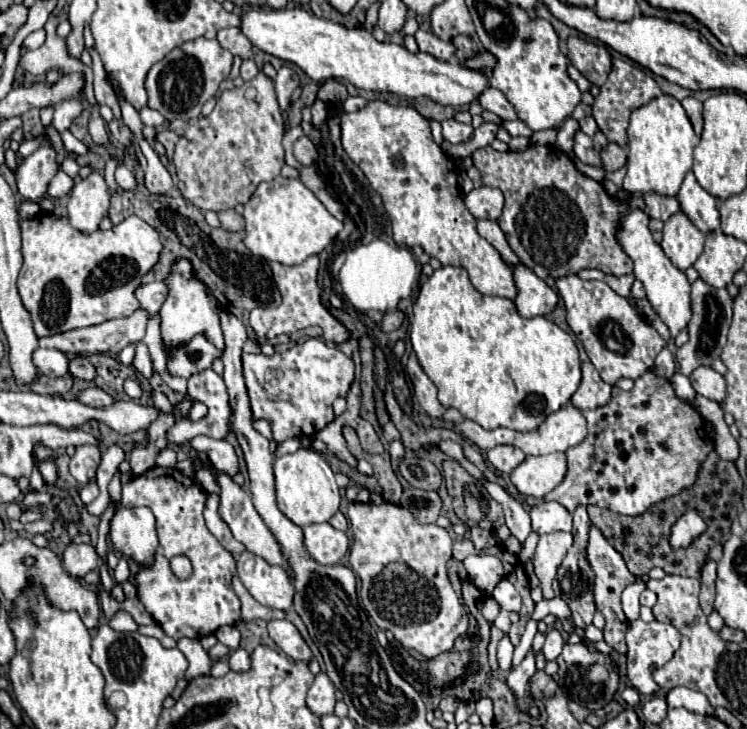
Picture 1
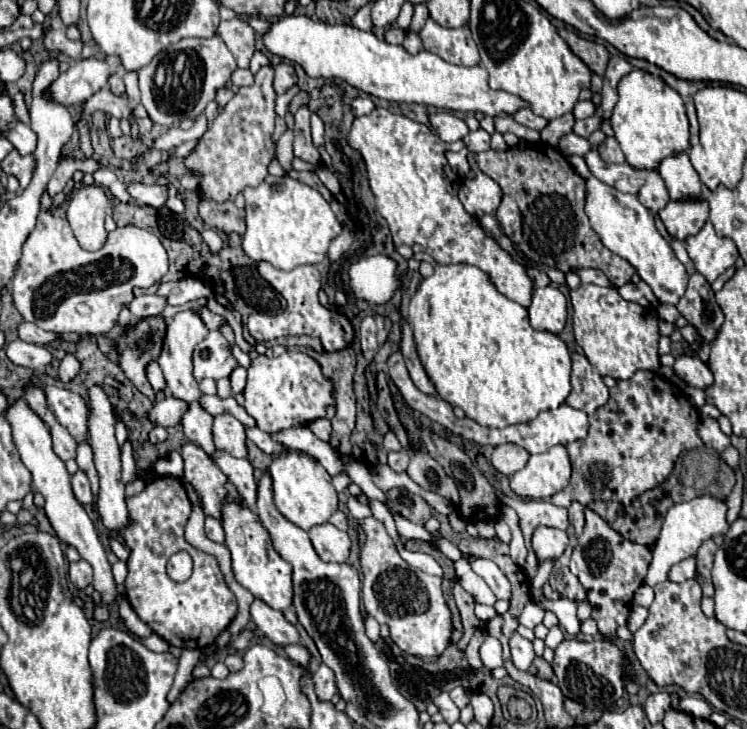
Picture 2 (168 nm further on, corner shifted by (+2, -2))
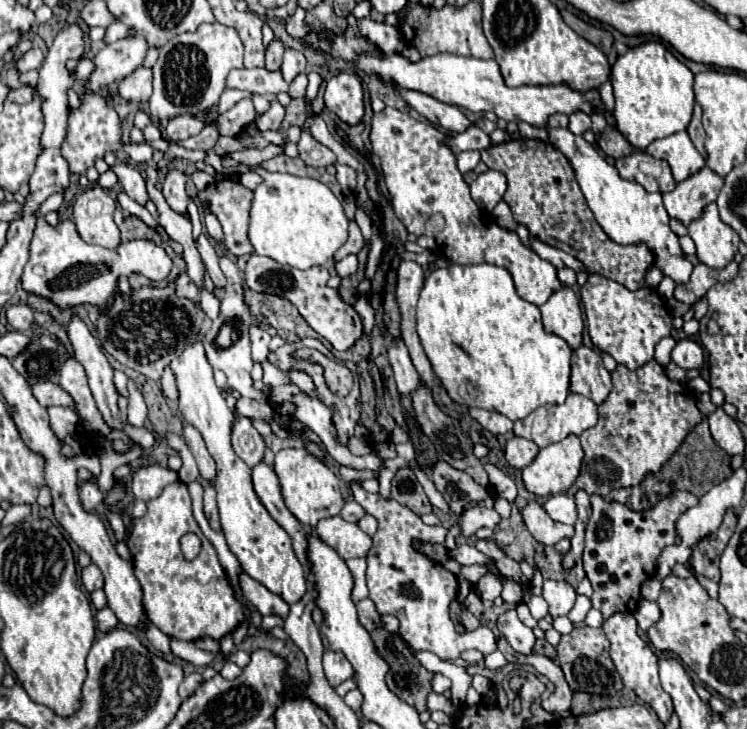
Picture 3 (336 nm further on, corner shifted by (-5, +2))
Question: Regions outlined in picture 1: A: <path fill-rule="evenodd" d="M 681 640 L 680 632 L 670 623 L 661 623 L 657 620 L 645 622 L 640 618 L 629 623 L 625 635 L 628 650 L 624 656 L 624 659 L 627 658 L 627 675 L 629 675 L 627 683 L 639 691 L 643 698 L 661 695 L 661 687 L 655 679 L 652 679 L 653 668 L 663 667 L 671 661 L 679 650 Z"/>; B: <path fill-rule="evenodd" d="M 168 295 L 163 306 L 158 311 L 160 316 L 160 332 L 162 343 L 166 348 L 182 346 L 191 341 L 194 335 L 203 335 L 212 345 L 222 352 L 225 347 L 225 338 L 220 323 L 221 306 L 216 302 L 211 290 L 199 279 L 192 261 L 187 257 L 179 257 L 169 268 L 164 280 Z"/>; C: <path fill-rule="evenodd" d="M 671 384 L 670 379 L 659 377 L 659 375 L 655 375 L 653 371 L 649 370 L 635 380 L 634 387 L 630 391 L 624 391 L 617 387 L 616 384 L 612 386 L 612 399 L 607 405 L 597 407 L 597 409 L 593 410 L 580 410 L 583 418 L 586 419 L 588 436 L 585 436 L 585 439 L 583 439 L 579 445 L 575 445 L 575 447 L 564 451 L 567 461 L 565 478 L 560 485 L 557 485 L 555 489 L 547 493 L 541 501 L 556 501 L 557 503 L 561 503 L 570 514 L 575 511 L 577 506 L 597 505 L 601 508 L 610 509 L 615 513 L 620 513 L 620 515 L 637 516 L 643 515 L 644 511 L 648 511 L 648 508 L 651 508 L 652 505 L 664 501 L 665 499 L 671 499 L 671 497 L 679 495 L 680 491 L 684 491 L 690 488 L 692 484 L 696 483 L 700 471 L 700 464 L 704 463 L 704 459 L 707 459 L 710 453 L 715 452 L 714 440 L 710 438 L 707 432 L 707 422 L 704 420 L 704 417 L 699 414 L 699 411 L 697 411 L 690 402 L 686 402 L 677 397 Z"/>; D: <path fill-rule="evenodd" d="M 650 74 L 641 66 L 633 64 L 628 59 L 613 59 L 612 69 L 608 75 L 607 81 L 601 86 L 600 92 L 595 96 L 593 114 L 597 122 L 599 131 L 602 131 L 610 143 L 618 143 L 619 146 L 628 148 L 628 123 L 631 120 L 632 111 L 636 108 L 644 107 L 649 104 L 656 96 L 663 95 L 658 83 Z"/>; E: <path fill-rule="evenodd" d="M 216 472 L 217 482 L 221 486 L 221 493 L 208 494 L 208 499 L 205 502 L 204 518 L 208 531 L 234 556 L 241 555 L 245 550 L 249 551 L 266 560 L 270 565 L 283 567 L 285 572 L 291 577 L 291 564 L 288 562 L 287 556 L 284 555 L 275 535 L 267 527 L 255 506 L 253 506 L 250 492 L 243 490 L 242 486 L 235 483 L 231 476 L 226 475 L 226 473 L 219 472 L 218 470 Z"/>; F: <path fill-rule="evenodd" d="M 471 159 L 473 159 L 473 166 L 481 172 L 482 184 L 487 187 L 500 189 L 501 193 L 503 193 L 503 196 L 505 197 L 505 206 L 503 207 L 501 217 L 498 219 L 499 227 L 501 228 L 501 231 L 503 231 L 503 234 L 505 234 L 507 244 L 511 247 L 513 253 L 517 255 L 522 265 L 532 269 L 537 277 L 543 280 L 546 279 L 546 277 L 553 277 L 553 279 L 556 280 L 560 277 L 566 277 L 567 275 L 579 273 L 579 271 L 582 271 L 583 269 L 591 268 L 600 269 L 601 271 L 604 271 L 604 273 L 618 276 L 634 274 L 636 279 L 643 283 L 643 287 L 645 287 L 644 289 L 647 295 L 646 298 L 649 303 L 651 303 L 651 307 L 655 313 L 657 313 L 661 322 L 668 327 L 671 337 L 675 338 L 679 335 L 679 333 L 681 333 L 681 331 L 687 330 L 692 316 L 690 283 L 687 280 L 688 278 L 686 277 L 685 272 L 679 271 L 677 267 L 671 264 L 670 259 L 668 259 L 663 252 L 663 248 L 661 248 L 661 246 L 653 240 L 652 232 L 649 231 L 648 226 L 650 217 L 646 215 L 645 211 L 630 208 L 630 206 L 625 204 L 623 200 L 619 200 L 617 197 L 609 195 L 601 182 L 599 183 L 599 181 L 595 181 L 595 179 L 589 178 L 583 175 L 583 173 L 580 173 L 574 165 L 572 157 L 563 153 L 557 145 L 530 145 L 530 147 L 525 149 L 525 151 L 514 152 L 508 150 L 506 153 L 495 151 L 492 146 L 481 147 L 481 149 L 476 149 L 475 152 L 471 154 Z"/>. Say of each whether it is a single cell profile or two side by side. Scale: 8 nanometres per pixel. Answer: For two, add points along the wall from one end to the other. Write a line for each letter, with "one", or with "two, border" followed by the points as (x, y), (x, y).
A: one
B: one
C: one
D: one
E: two, border (219, 494), (218, 514), (230, 532), (246, 549)
F: two, border (630, 208), (622, 218), (616, 237), (631, 259), (634, 273)

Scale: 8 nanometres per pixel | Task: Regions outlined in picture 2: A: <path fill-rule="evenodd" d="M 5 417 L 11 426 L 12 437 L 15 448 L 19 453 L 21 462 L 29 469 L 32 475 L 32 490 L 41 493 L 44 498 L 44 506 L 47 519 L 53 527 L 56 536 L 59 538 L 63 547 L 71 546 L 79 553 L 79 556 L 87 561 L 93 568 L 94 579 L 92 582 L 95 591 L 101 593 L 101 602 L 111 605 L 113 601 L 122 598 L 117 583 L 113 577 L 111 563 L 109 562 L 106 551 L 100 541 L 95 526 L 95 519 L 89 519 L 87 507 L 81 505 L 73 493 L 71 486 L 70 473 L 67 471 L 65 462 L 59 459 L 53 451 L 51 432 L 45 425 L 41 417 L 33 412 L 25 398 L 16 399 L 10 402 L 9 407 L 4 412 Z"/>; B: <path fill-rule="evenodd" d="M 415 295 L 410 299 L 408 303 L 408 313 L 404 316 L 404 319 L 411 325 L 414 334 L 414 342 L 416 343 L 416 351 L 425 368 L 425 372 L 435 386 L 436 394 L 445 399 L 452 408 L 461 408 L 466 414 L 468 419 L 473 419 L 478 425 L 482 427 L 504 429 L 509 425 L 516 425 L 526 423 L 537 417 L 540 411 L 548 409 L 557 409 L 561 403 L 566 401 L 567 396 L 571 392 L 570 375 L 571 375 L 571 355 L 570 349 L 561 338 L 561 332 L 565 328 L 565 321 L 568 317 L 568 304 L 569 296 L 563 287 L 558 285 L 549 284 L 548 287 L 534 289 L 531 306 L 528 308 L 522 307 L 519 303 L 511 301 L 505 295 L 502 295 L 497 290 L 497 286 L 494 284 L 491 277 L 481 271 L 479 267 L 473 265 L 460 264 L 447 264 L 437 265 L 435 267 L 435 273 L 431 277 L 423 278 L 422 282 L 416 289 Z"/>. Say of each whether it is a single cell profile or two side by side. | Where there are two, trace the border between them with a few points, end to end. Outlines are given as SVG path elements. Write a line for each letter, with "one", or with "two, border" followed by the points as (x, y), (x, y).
A: one
B: two, border (528, 308), (529, 323), (534, 328), (548, 330), (558, 336)

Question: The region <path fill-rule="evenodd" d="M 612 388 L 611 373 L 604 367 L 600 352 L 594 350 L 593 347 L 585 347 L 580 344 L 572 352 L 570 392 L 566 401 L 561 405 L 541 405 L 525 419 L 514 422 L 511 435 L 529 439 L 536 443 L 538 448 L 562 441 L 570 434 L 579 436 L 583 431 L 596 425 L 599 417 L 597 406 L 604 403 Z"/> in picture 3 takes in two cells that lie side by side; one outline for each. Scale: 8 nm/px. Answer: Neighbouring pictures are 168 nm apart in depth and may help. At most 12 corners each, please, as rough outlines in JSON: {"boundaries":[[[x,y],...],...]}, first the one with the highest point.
{"boundaries":[[[573,349],[570,392],[600,406],[612,388],[600,352]],[[569,392],[514,422],[538,448],[596,425],[597,405]]]}

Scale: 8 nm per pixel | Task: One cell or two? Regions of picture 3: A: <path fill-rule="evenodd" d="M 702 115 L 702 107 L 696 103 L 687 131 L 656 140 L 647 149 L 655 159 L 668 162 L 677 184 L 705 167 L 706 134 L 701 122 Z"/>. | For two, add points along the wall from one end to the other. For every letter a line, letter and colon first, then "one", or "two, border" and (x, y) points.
A: two, border (687, 131), (693, 146), (704, 156)

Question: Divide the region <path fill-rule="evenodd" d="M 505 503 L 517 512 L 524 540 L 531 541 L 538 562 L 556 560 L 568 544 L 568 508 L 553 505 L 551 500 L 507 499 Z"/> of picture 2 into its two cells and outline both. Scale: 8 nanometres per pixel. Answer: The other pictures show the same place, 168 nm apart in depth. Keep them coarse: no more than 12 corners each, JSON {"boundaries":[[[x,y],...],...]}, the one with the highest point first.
{"boundaries":[[[507,499],[524,540],[540,525],[569,527],[568,508],[551,500]],[[540,525],[531,543],[539,563],[567,548],[566,530]]]}

